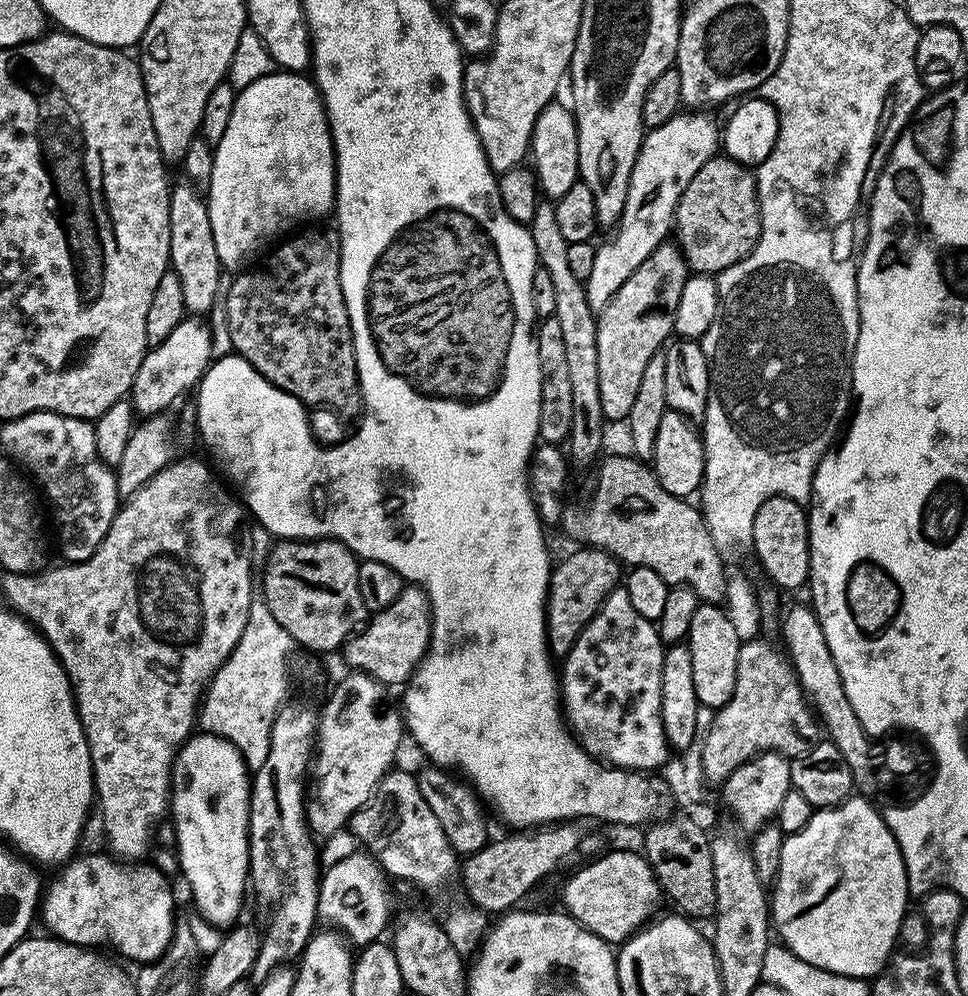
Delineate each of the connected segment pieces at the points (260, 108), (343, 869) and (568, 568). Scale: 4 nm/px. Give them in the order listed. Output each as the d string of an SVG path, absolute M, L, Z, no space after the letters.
M277 70L239 89L226 134L222 134L214 148L214 170L206 199L221 269L228 271L229 268L232 274L247 269L263 248L271 249L277 241L301 226L323 221L320 219L335 209L336 151L324 102L307 75Z
M364 850L359 851L352 852L349 856L344 856L341 860L334 861L329 868L327 865L323 869L320 878L320 893L318 894L316 915L323 923L324 920L328 923L325 925L343 933L353 945L363 946L377 943L383 937L380 935L384 931L386 931L385 933L389 931L388 919L392 916L392 892L388 889L390 877L379 861L376 860L375 855L369 854Z
M587 546L577 547L577 552L572 552L561 564L557 563L552 570L552 576L548 579L548 647L556 658L563 658L568 655L569 650L574 646L578 634L598 614L602 602L621 583L622 565L615 556L605 552L602 548L590 548Z

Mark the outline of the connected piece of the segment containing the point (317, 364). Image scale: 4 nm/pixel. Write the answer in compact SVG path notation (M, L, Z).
M312 226L289 235L271 249L268 264L233 275L232 285L226 288L228 301L223 307L228 315L235 355L250 362L258 374L306 406L329 408L348 422L351 416L361 415L364 396L356 373L350 318L340 281L340 234L335 227L320 227L324 226Z

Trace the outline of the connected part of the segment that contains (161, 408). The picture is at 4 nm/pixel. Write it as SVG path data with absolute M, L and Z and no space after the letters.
M185 318L181 324L174 326L170 338L166 342L149 347L142 358L142 366L138 366L138 374L132 383L130 399L132 407L141 417L159 416L179 398L183 392L191 393L199 385L204 373L214 357L212 354L212 330L203 319Z

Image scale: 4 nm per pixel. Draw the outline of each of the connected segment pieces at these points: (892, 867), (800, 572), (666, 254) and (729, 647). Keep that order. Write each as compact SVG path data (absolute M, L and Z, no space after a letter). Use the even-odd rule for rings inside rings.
M853 794L842 804L813 811L802 830L787 833L782 862L770 888L770 924L775 935L780 935L779 943L810 966L857 978L875 978L891 961L910 901L908 871L898 842L881 809L868 800Z
M785 496L766 498L754 514L752 552L764 572L780 588L804 588L810 574L810 546L808 545L808 513L805 505Z
M675 242L659 244L654 250L654 254L650 254L650 258L646 258L646 262L642 262L642 266L638 266L638 270L634 270L634 274L630 274L630 278L626 278L626 282L622 282L618 294L614 294L614 298L610 298L604 311L599 313L596 322L598 330L598 394L602 398L602 414L605 421L627 421L634 397L638 394L638 386L642 382L642 373L646 371L646 362L650 362L650 358L654 358L654 354L661 351L665 347L666 341L673 335L673 316L678 308L682 288L689 275L690 269L688 263L684 261L684 253L681 252L680 245Z
M701 602L694 610L690 630L686 637L690 650L690 662L694 662L694 694L705 709L715 710L730 702L734 690L734 678L738 666L738 650L741 642L733 623L720 604Z

